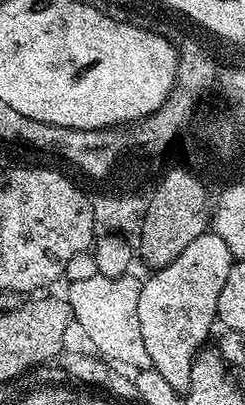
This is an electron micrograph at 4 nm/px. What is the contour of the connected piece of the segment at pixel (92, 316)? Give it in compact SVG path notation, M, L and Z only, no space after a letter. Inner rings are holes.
M99 274L88 280L68 284L65 292L67 302L72 306L73 319L82 325L98 354L110 362L132 370L150 370L152 358L145 348L141 336L141 321L138 316L138 298L142 282L132 274L125 274L116 279Z

